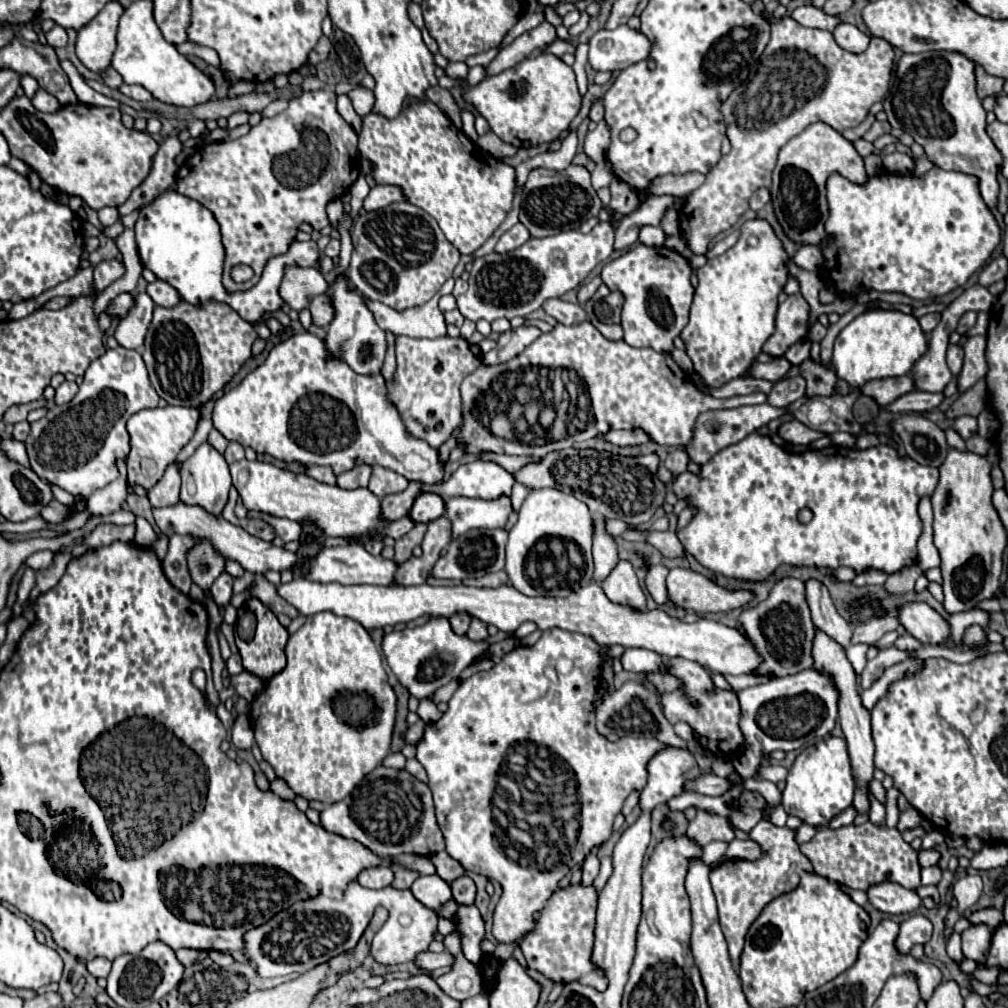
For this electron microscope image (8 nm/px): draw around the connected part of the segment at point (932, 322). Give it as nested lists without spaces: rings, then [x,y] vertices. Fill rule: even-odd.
[[[927,313],[927,315],[919,317],[919,325],[921,325],[921,329],[929,335],[929,333],[935,329],[935,325],[939,323],[939,319],[941,319],[939,313]]]

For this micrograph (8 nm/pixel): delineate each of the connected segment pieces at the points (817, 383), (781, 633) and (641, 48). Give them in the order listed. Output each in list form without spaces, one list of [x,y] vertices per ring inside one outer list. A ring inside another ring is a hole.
[[[811,359],[801,363],[801,375],[807,381],[807,391],[805,395],[811,397],[819,397],[819,395],[837,395],[837,375],[827,369],[821,363],[815,363]]]
[[[783,577],[775,583],[769,597],[757,607],[745,607],[739,617],[739,629],[753,639],[763,663],[753,673],[767,675],[793,675],[813,665],[811,641],[813,641],[813,621],[809,615],[809,605],[805,601],[805,583],[795,577]],[[775,643],[775,649],[773,649]]]
[[[629,25],[601,29],[589,41],[589,63],[595,71],[621,71],[647,59],[651,49],[649,37]]]

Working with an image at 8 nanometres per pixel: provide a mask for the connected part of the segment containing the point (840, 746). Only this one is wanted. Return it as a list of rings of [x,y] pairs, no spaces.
[[[827,737],[823,745],[813,745],[801,751],[787,775],[787,787],[783,789],[783,809],[789,815],[803,819],[807,825],[825,827],[831,817],[841,813],[853,803],[855,781],[847,755],[847,745],[841,737]]]

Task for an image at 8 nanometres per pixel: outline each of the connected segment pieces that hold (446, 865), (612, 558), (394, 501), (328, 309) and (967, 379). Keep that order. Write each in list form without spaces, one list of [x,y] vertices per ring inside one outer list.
[[[447,851],[435,853],[435,855],[431,857],[431,861],[433,861],[435,869],[437,869],[437,875],[439,875],[441,879],[445,879],[447,883],[451,883],[451,881],[455,881],[457,877],[461,877],[461,875],[467,873],[459,861],[453,861],[453,857],[449,857]]]
[[[597,517],[595,535],[593,535],[593,563],[595,563],[593,581],[597,581],[597,583],[605,581],[605,577],[613,571],[613,565],[617,565],[617,561],[619,561],[619,557],[617,557],[615,541],[613,541],[613,537],[609,537],[605,533],[603,519]]]
[[[411,481],[405,491],[393,493],[389,497],[383,497],[381,499],[381,513],[383,513],[383,517],[387,521],[395,521],[395,519],[401,519],[401,517],[409,515],[409,509],[413,507],[415,497],[421,493],[421,487],[423,487],[423,483]]]
[[[319,295],[311,301],[311,317],[313,317],[313,323],[315,325],[321,325],[321,327],[327,327],[333,319],[333,307],[329,303],[329,297],[327,295]]]
[[[977,335],[963,341],[965,349],[965,363],[961,373],[957,375],[957,391],[965,393],[969,387],[975,385],[975,381],[983,379],[987,373],[987,361],[985,361],[985,345],[987,337]]]

